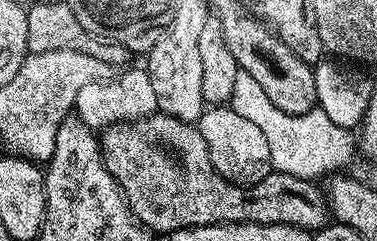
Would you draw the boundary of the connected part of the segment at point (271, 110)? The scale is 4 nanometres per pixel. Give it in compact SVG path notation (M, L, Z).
M240 70L235 77L234 93L231 105L235 113L247 117L267 136L267 146L271 149L271 165L274 171L282 171L291 177L320 180L330 173L342 170L344 163L353 157L355 135L350 128L337 125L319 109L314 109L302 115L292 115L279 109L279 105L271 102L271 97L263 93L263 85L251 77L251 73Z

